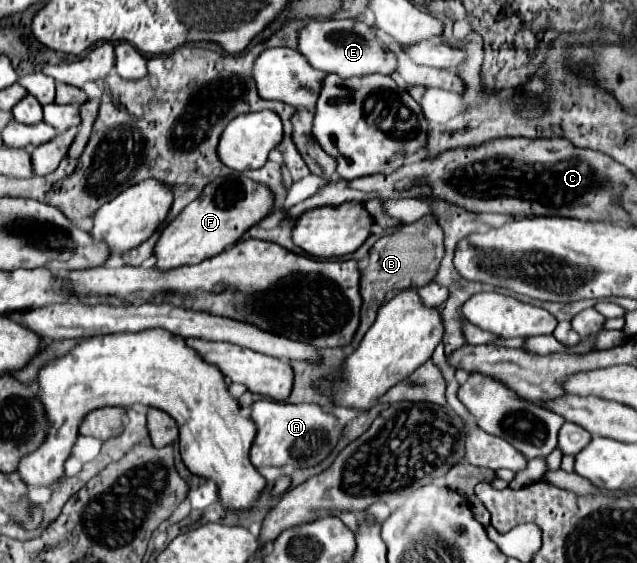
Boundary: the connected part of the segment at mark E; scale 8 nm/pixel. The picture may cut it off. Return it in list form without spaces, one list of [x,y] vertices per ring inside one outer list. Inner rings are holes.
[[[313,20],[299,32],[299,52],[309,64],[323,72],[335,72],[343,78],[367,76],[373,72],[393,74],[397,68],[397,56],[389,46],[361,20]]]

